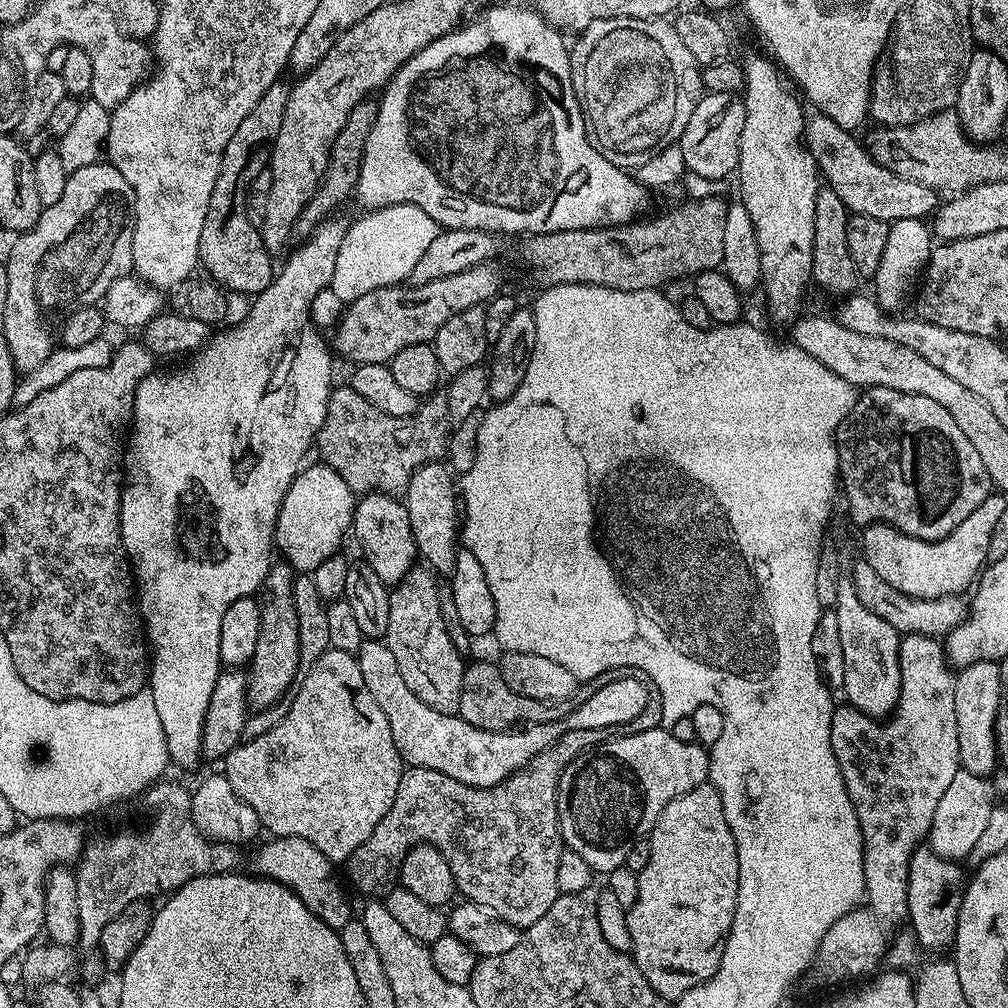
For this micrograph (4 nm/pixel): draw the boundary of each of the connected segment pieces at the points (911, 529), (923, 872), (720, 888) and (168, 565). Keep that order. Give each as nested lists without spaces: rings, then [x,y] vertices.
[[[870,388],[861,391],[850,414],[844,416],[839,430],[836,431],[836,453],[840,463],[838,482],[842,487],[842,496],[848,499],[848,512],[852,515],[853,522],[860,524],[859,526],[889,524],[902,530],[902,534],[910,534],[914,538],[941,540],[949,536],[958,526],[962,526],[962,522],[966,522],[966,518],[970,518],[970,514],[974,514],[974,510],[978,510],[978,506],[982,506],[982,502],[986,502],[986,498],[994,492],[990,474],[986,466],[982,466],[982,458],[978,458],[978,450],[974,450],[970,438],[962,434],[962,429],[958,427],[958,422],[954,422],[950,410],[946,410],[946,406],[938,406],[934,398],[922,398],[918,394],[906,394],[889,388]]]
[[[921,846],[910,858],[910,870],[906,882],[908,899],[907,923],[912,923],[912,932],[916,935],[915,943],[932,954],[940,954],[943,948],[951,949],[956,943],[958,930],[958,910],[960,898],[966,887],[966,876],[960,873],[961,865],[955,860],[947,860],[927,846]]]
[[[712,782],[702,783],[694,790],[674,798],[674,802],[670,802],[670,806],[666,806],[662,810],[658,822],[652,828],[648,845],[650,846],[650,862],[646,862],[644,869],[638,873],[636,901],[632,908],[627,909],[630,938],[632,939],[630,955],[635,960],[638,970],[642,970],[642,978],[646,978],[646,982],[650,982],[650,986],[654,986],[656,993],[675,1002],[679,1000],[682,994],[686,994],[686,990],[690,990],[699,984],[707,984],[710,977],[720,969],[722,950],[726,950],[726,938],[730,934],[734,922],[734,910],[738,898],[738,850],[734,842],[734,834],[726,822],[726,810],[722,810],[722,798],[718,794],[716,784]]]
[[[329,218],[324,221],[324,223],[319,224],[316,228],[315,234],[309,238],[309,240],[303,241],[299,246],[293,247],[291,251],[287,253],[288,261],[284,264],[284,269],[279,269],[278,274],[273,275],[270,286],[266,286],[266,290],[262,290],[257,294],[257,296],[251,301],[252,309],[245,314],[244,320],[237,322],[233,328],[225,327],[223,330],[225,332],[220,332],[211,337],[208,343],[200,349],[199,352],[195,353],[191,357],[192,360],[189,362],[185,368],[176,368],[172,373],[167,376],[166,373],[160,372],[160,370],[154,370],[148,377],[143,380],[138,386],[136,391],[136,397],[134,398],[134,410],[132,411],[132,422],[130,425],[130,443],[127,445],[124,454],[124,466],[123,471],[126,473],[126,483],[123,485],[120,494],[120,533],[122,534],[122,542],[124,543],[124,554],[129,564],[132,565],[132,571],[134,573],[135,579],[138,581],[138,600],[140,606],[140,615],[144,621],[144,627],[146,629],[146,639],[150,645],[150,691],[154,694],[154,706],[158,710],[158,718],[162,721],[162,734],[166,738],[166,750],[168,751],[168,759],[173,765],[177,764],[180,768],[196,768],[199,764],[202,764],[202,730],[204,729],[204,719],[206,718],[206,710],[210,706],[210,694],[214,694],[214,686],[218,682],[220,673],[222,671],[222,665],[220,663],[220,643],[222,642],[222,618],[226,615],[226,610],[234,602],[238,602],[238,598],[243,596],[251,596],[253,594],[259,593],[260,589],[264,587],[264,579],[266,574],[272,569],[274,563],[274,557],[272,557],[272,552],[274,556],[274,537],[276,535],[276,519],[280,513],[280,507],[282,502],[286,498],[286,490],[290,490],[292,485],[292,479],[294,479],[297,474],[301,471],[302,465],[305,463],[304,455],[308,451],[313,451],[314,441],[316,435],[320,433],[320,427],[322,422],[326,418],[326,410],[328,409],[327,397],[331,396],[334,387],[334,381],[332,381],[332,356],[333,353],[330,351],[330,344],[323,340],[321,329],[317,328],[315,324],[312,323],[312,303],[314,302],[314,297],[317,296],[318,290],[329,287],[334,278],[334,262],[338,258],[338,250],[342,246],[342,238],[347,234],[350,227],[349,221],[336,220],[337,218]]]

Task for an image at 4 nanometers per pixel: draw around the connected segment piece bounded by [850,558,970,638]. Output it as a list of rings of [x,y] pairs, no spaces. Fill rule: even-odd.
[[[863,558],[857,559],[857,564],[850,573],[850,579],[858,598],[862,598],[862,606],[866,606],[866,610],[874,610],[878,618],[890,622],[890,626],[894,626],[894,630],[901,634],[917,632],[923,636],[944,638],[970,615],[969,601],[963,595],[943,596],[933,600],[907,596],[902,594],[902,590],[894,590],[894,586],[890,586],[890,582],[885,582],[874,571],[874,566],[870,566]]]

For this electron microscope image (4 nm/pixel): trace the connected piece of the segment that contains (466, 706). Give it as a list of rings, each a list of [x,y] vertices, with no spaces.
[[[480,660],[477,664],[469,663],[464,669],[457,715],[461,716],[464,721],[470,722],[472,726],[478,726],[479,729],[484,730],[494,730],[495,732],[509,731],[521,724],[558,721],[566,714],[573,713],[578,706],[586,702],[595,691],[600,690],[607,683],[618,681],[622,676],[633,675],[633,672],[634,670],[628,666],[611,667],[610,670],[595,675],[593,679],[579,683],[571,699],[546,701],[515,694],[510,686],[502,684],[499,663],[487,664],[486,661]]]

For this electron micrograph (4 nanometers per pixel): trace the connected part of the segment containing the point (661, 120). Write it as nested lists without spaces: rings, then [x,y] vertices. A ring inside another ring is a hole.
[[[606,18],[591,24],[577,40],[580,41],[570,48],[572,81],[588,138],[598,154],[619,168],[635,170],[654,154],[673,147],[686,130],[686,122],[690,122],[690,114],[694,114],[705,91],[701,65],[691,56],[690,50],[686,50],[675,27],[667,19]]]

